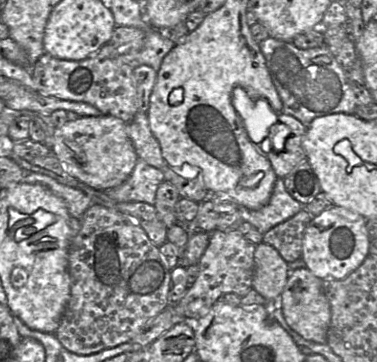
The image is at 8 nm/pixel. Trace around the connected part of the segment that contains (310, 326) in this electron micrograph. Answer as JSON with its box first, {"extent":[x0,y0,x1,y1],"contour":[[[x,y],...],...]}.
{"extent":[279,267,330,343],"contour":[[[305,267],[295,269],[289,273],[279,301],[284,320],[293,331],[308,341],[326,343],[330,306],[323,292],[322,280]]]}

